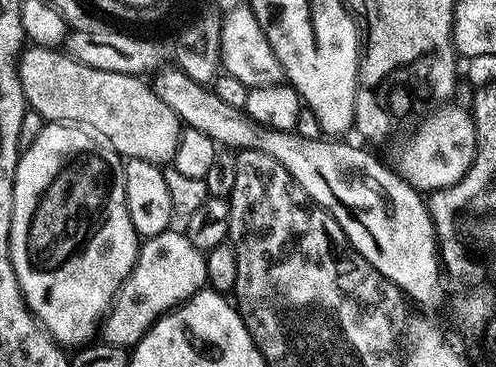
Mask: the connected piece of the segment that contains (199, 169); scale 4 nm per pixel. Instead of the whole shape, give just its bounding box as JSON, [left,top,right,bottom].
[17,44,217,179]

